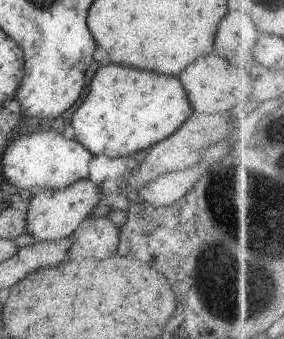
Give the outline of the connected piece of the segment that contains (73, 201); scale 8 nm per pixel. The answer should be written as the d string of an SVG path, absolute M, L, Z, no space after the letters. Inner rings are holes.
M89 178L76 181L74 184L56 191L52 189L37 190L29 202L25 232L37 241L53 241L69 237L78 232L89 220L90 213L100 202L104 190Z

